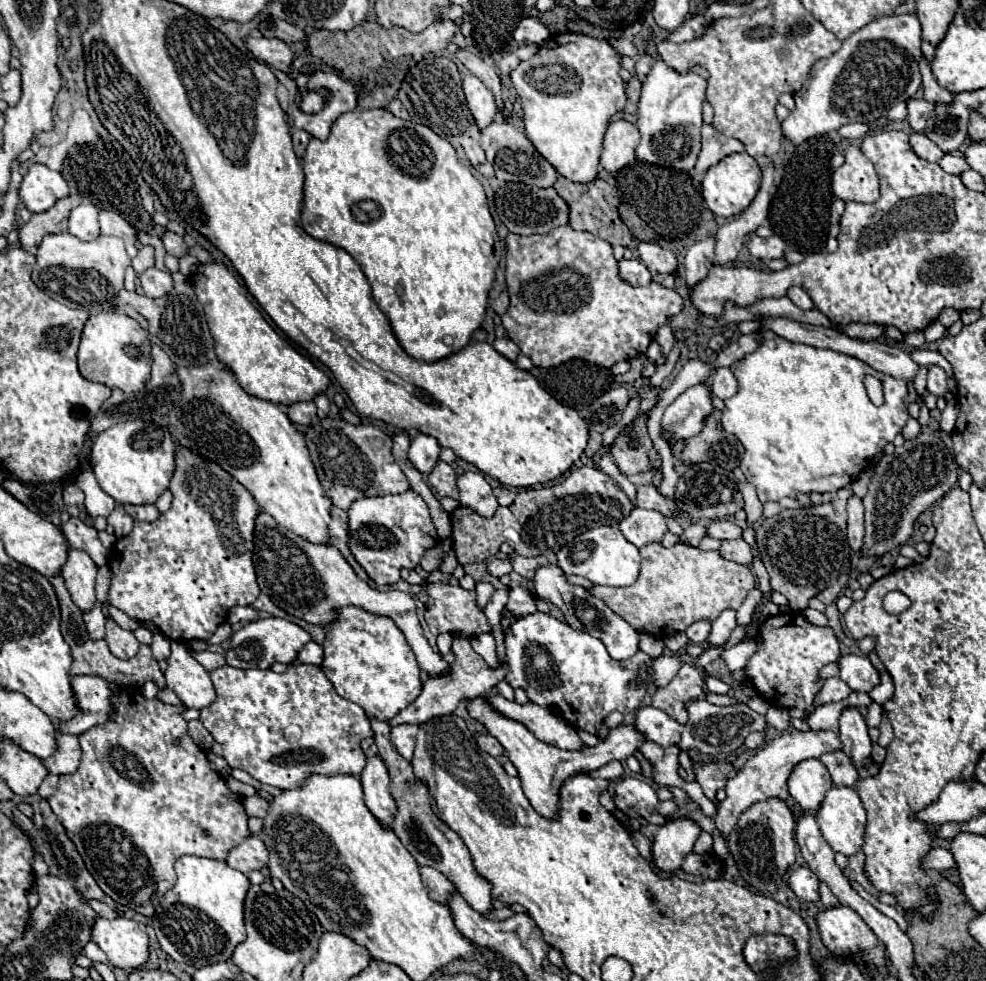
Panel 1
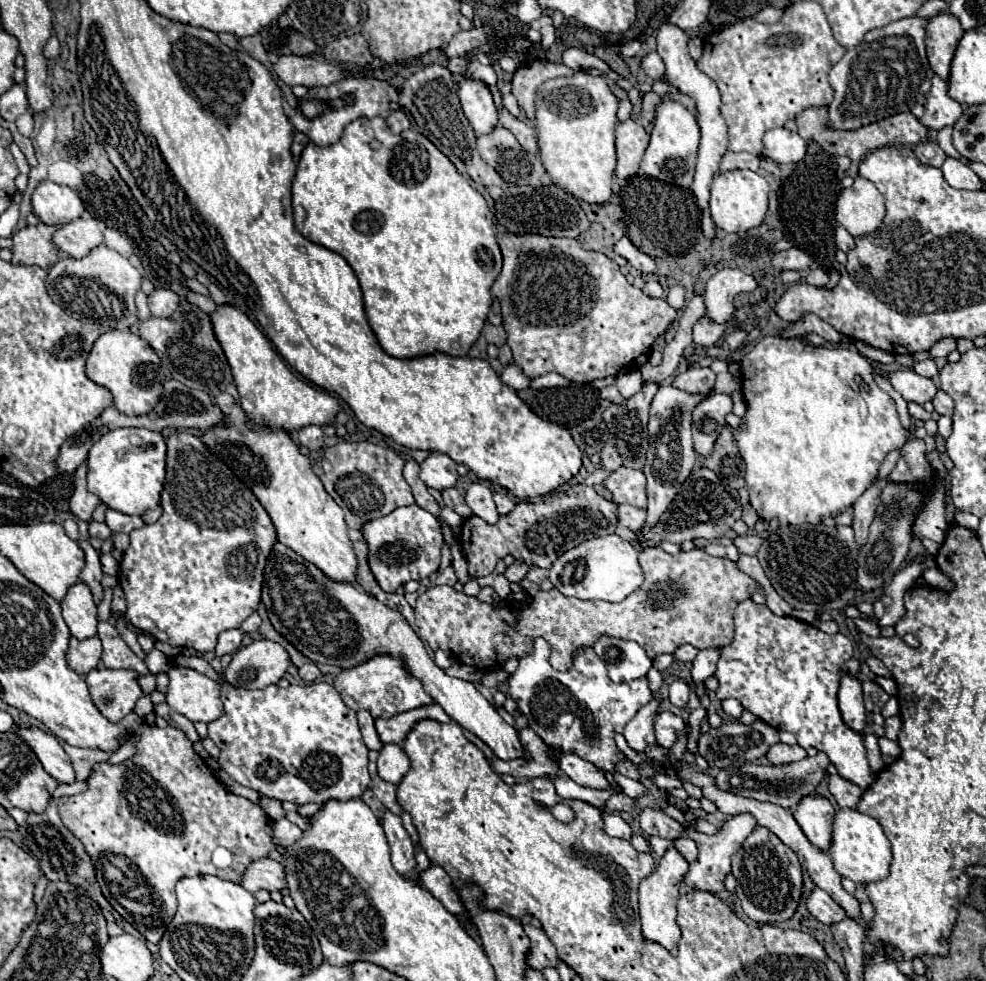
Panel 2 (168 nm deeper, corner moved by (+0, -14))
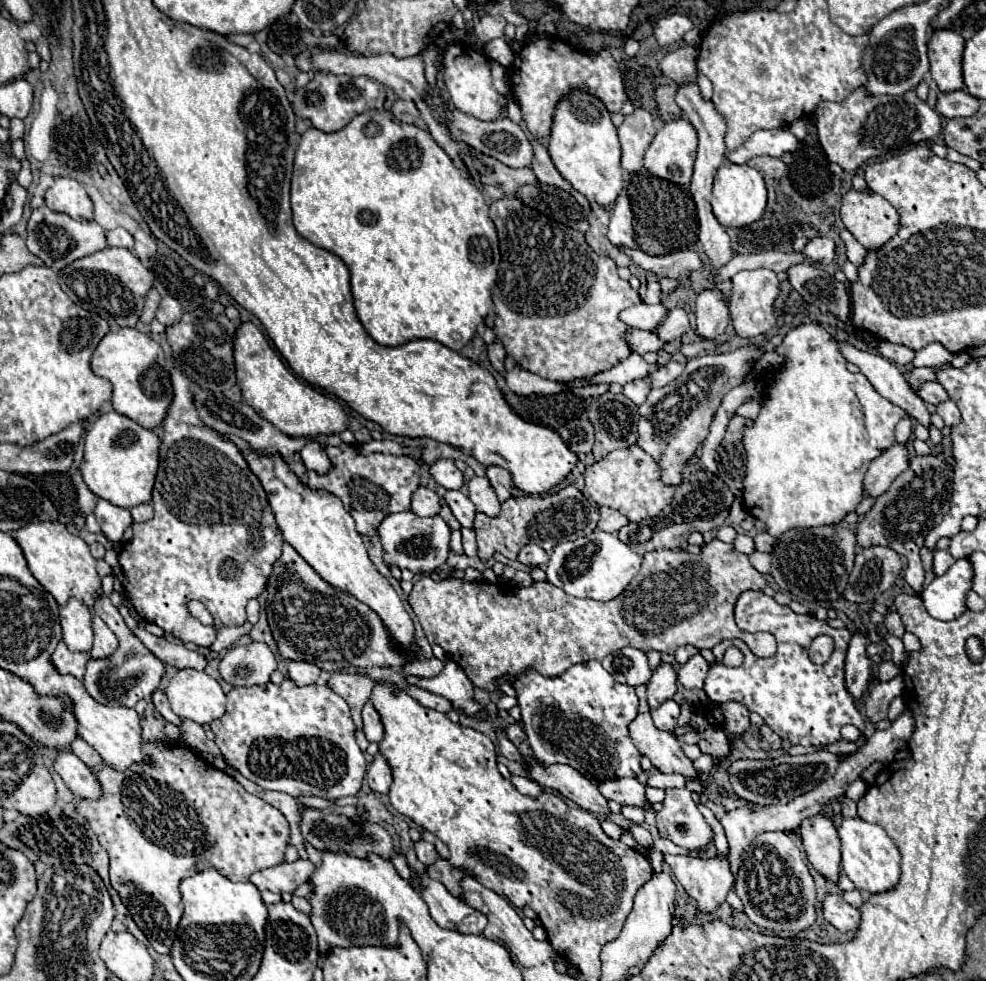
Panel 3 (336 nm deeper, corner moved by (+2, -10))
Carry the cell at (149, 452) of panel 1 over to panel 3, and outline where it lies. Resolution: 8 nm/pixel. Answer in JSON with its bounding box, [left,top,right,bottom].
[81,413,159,507]

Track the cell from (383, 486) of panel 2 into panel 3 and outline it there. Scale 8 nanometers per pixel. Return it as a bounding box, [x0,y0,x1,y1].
[309,443,419,535]

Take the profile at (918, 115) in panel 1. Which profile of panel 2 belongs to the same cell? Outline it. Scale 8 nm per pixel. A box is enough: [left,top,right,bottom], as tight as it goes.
[921,75,963,129]

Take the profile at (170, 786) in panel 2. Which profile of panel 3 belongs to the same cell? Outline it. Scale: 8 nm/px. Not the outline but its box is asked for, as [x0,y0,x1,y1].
[75,741,289,955]

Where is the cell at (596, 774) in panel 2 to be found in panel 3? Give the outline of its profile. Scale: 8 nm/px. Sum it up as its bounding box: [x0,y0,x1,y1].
[591,779,645,805]

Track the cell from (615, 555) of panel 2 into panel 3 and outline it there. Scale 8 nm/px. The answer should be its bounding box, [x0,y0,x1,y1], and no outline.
[547,531,641,601]

